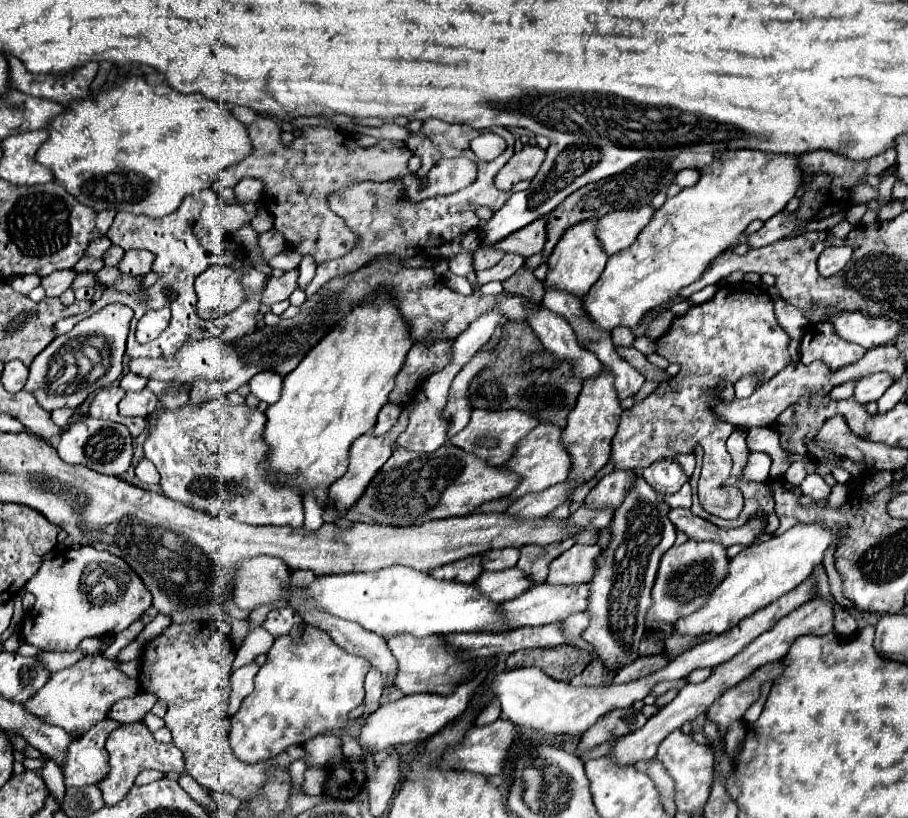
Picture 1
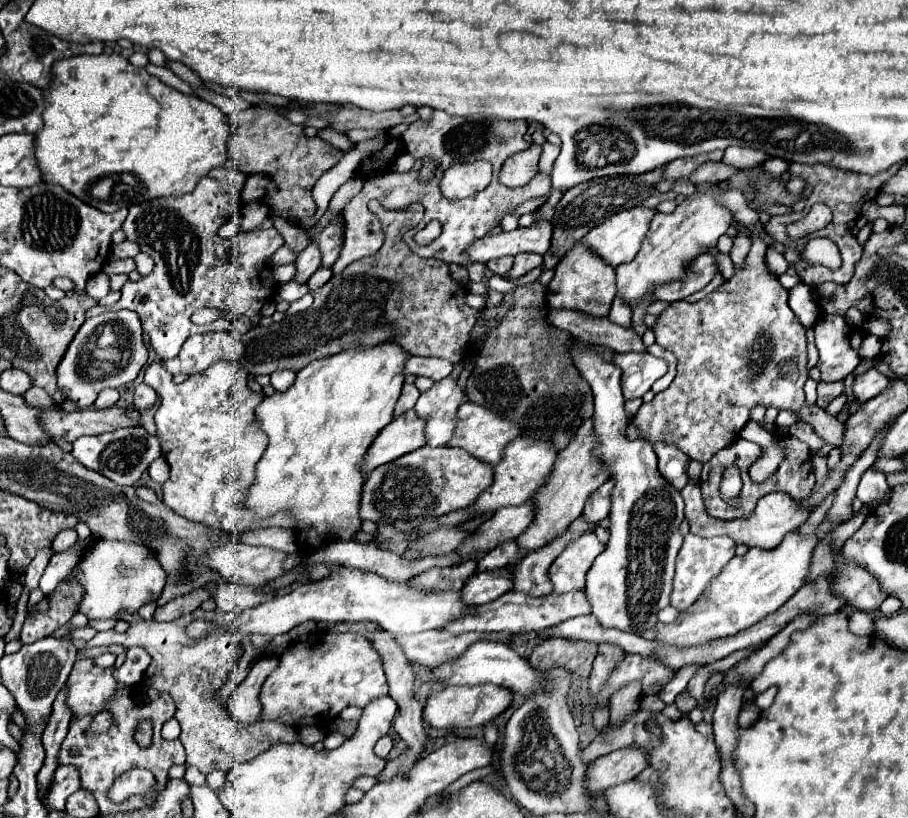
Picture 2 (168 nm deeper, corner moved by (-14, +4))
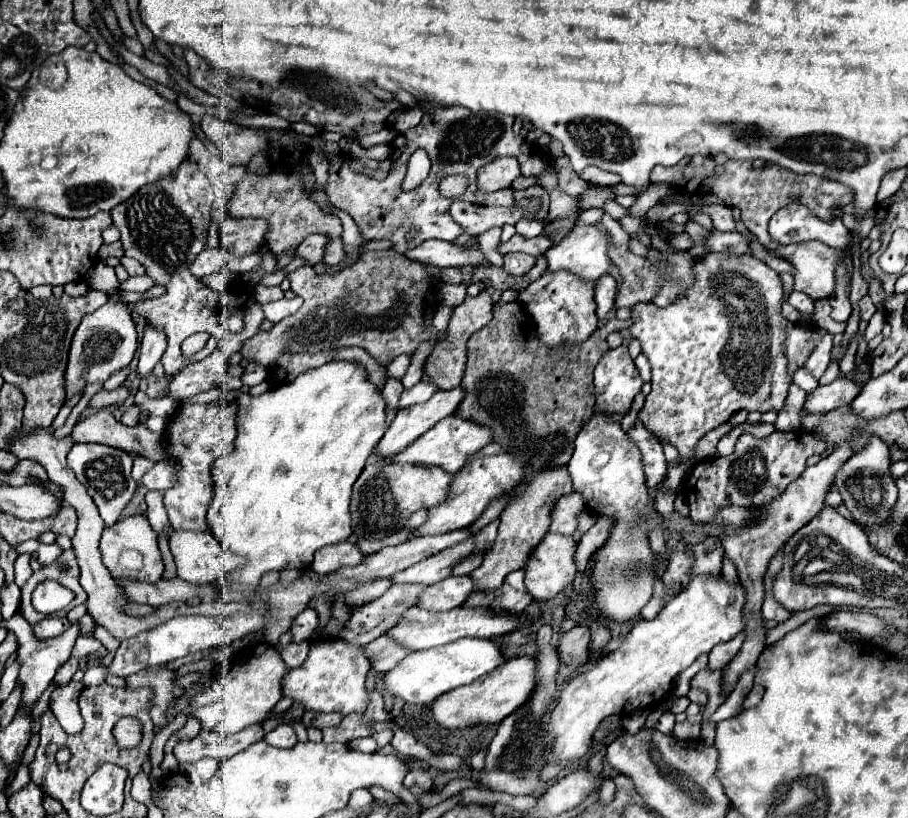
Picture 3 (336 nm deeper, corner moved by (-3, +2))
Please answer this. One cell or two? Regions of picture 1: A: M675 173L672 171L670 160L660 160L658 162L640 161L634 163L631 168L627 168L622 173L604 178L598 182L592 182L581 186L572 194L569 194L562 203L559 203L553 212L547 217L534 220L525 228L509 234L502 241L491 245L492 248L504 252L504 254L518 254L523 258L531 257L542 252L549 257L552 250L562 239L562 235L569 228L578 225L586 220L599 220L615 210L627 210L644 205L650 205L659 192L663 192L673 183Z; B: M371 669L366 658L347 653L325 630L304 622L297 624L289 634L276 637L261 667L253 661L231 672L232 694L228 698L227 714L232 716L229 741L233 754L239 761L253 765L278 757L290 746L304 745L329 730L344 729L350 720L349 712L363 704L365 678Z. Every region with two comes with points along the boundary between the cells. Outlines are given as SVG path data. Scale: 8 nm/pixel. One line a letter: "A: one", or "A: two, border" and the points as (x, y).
A: two, border (547, 217), (545, 224), (546, 237), (541, 251)
B: two, border (259, 667), (254, 676), (253, 690), (231, 715)

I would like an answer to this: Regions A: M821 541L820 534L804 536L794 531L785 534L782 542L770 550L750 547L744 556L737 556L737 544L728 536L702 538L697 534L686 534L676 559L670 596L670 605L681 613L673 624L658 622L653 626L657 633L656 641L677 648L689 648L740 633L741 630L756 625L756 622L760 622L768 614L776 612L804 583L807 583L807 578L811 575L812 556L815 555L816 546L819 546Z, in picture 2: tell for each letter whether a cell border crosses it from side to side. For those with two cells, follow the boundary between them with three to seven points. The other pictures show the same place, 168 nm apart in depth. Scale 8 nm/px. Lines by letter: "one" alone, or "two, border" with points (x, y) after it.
A: two, border (736, 556), (706, 587), (699, 598), (681, 612)

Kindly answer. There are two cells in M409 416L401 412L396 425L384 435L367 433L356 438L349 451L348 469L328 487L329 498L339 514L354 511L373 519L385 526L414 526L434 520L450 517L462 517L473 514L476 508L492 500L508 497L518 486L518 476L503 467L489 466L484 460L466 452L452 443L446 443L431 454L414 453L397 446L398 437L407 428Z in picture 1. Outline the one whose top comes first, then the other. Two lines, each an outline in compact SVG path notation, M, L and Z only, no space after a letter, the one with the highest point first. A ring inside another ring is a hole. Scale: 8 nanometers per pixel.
M404 411L401 412L396 425L386 432L384 435L373 435L367 433L363 437L356 438L349 451L348 469L341 478L338 478L331 486L328 487L329 498L331 498L332 504L336 507L339 514L343 516L350 506L356 502L357 498L366 490L368 484L380 467L386 463L386 460L390 458L393 452L393 448L397 445L398 437L403 434L405 428L407 428L409 422L409 416Z
M446 443L431 454L414 453L401 446L393 448L392 455L376 472L366 490L350 506L349 510L373 519L385 526L414 526L450 517L473 514L476 508L492 500L508 497L518 486L518 476L503 467L489 466L484 460L466 452L452 443Z

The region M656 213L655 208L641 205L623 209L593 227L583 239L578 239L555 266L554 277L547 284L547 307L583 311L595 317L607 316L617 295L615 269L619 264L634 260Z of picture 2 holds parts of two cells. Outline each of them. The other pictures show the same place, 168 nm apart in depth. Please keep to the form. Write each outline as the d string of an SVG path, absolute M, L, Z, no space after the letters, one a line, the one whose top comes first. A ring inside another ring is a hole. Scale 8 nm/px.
M641 205L628 210L623 209L617 214L610 216L610 218L604 219L604 222L601 222L599 226L595 226L588 231L588 234L585 234L583 237L583 242L595 254L601 256L605 262L608 262L616 269L619 264L625 264L634 260L640 247L642 247L642 241L645 240L656 213L655 208L647 208Z
M578 239L560 259L555 266L554 277L547 286L547 307L583 311L595 317L607 316L617 295L614 266L595 254L583 239Z

